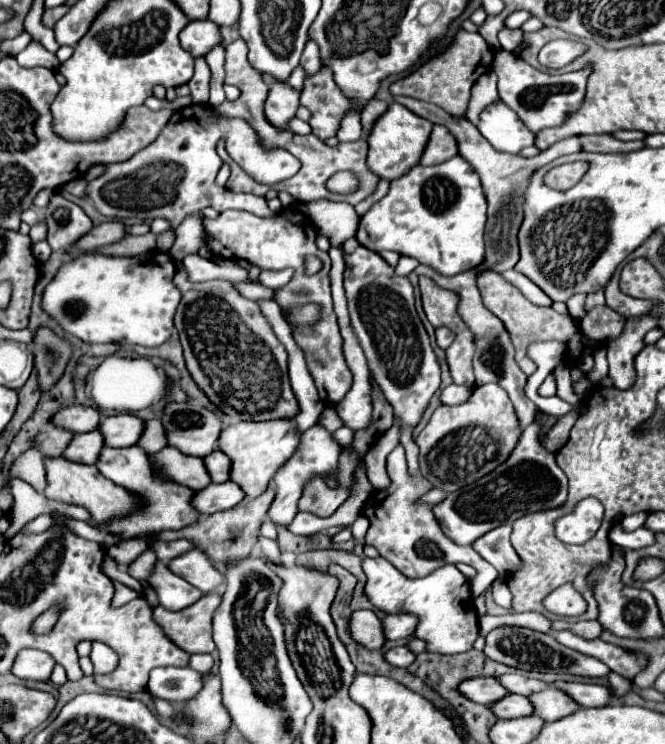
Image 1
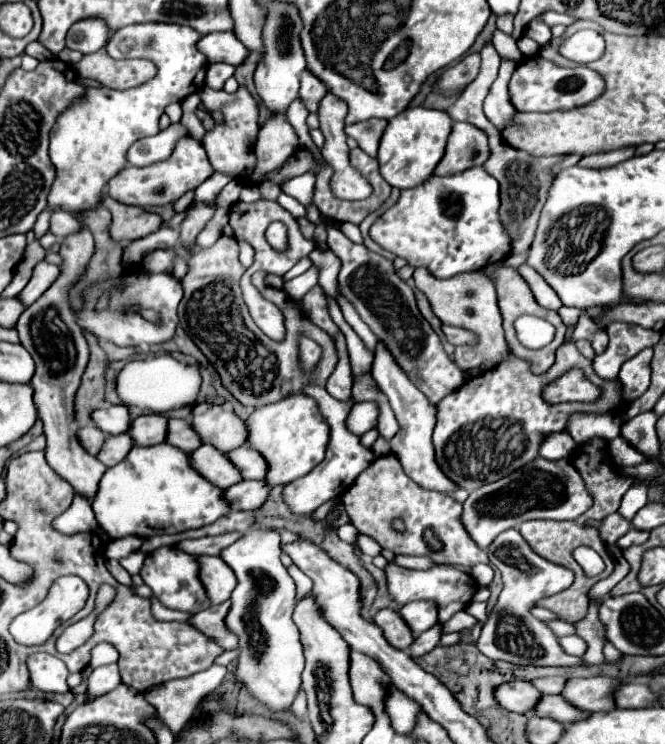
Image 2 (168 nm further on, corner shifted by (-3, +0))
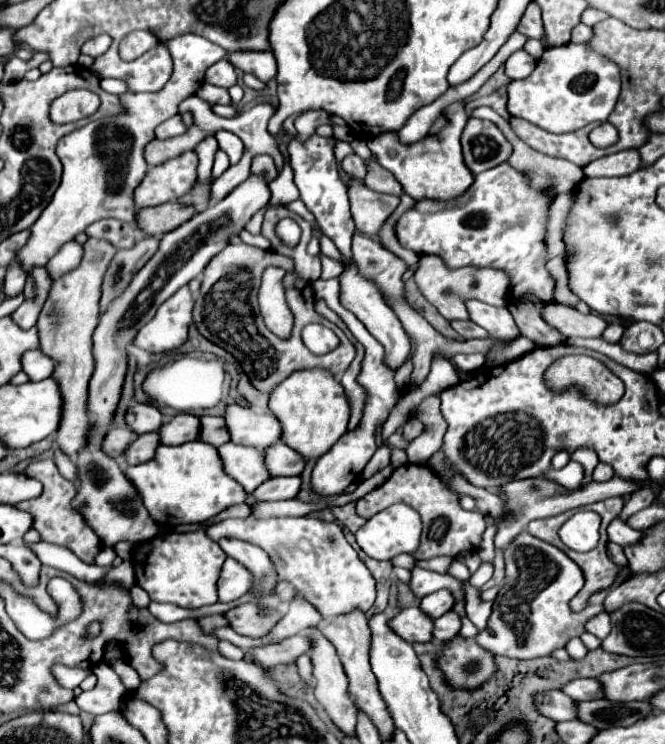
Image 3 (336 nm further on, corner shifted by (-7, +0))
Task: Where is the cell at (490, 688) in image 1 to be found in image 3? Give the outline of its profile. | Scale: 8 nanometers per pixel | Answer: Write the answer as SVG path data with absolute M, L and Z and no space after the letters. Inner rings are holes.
M561 690L539 692L539 696L535 696L535 706L539 708L539 712L543 712L543 716L555 722L577 718L575 702L569 696L565 696Z

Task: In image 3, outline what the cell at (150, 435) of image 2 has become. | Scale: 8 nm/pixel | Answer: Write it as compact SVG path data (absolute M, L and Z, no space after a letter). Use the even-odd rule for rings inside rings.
M177 414L159 428L161 444L185 444L199 438L199 418L193 414Z

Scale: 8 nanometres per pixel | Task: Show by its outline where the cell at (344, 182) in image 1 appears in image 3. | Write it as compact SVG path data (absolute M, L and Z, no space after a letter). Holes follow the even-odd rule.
M349 154L349 156L345 156L343 162L341 162L341 168L343 168L349 176L365 178L365 164L363 164L363 160L361 160L357 154Z

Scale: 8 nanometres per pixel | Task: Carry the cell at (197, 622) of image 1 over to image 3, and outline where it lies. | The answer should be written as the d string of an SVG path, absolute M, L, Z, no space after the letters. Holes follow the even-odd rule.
M239 604L223 612L223 618L237 634L261 638L277 624L277 620L281 618L281 612L269 612L267 616L259 616L255 604Z

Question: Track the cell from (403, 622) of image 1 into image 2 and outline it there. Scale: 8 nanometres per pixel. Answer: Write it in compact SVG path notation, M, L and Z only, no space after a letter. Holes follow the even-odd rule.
M419 600L409 602L401 608L403 620L409 624L409 628L419 636L427 628L431 628L437 622L437 604L433 600Z

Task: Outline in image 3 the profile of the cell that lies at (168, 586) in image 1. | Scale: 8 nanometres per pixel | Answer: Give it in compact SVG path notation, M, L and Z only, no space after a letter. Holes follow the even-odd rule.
M205 530L187 534L157 536L149 542L137 544L133 552L133 568L137 584L151 600L171 602L181 608L201 608L217 602L217 578L227 554L217 542L207 540Z

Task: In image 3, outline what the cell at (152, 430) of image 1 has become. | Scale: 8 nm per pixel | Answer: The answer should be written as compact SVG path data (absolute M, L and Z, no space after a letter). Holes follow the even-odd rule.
M199 416L201 422L201 430L199 430L199 440L213 444L213 446L221 446L229 440L227 430L225 430L225 422L223 418L211 418L211 416Z

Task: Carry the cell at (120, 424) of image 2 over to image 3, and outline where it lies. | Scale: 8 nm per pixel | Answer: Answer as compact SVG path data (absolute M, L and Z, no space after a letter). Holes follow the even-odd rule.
M131 404L125 414L125 422L135 434L147 434L155 432L161 426L163 416L151 404Z

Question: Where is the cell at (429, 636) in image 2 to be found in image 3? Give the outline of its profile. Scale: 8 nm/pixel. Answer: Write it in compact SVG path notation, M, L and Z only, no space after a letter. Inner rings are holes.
M451 610L451 612L447 612L447 614L443 614L441 618L435 620L433 638L435 638L437 642L449 642L449 640L453 640L453 638L457 636L459 628L461 628L461 620L459 620L459 616Z

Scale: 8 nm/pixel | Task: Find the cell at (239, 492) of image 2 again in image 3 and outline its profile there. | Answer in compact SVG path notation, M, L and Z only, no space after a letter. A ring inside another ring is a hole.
M289 476L289 478L271 478L265 480L261 484L259 490L255 490L251 496L267 502L267 500L289 500L295 498L295 494L299 492L301 486L301 478L299 476Z

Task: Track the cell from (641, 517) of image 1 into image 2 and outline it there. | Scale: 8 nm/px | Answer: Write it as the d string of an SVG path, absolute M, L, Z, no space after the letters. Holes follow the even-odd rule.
M593 602L589 606L589 614L577 622L577 634L587 642L588 647L585 654L582 656L582 660L587 665L602 664L606 662L603 647L608 642L605 637L605 628L601 622L599 622L599 616L597 616L597 608L599 604Z

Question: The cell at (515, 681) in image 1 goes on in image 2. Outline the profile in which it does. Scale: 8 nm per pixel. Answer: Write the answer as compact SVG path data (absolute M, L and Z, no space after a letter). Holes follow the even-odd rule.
M553 676L553 678L537 678L533 680L533 684L543 692L543 694L561 694L563 686L565 686L565 678L563 676Z

